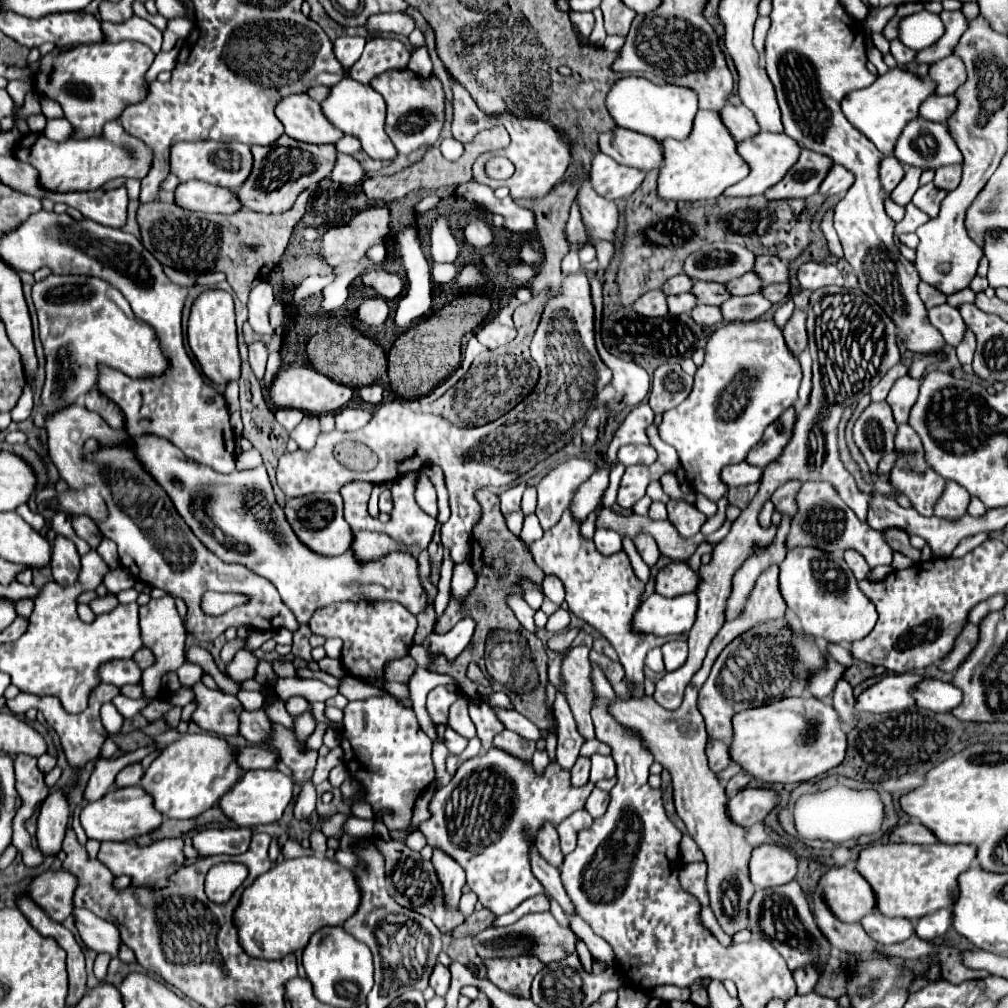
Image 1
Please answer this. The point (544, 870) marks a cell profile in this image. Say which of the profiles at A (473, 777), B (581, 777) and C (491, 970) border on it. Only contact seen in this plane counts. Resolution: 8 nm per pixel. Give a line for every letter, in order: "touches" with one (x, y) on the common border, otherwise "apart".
A: touches (533, 871)
B: apart
C: apart

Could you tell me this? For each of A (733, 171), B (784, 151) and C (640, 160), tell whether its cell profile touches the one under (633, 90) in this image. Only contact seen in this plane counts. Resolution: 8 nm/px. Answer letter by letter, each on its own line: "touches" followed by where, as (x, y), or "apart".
A: touches (686, 136)
B: apart
C: touches (639, 133)

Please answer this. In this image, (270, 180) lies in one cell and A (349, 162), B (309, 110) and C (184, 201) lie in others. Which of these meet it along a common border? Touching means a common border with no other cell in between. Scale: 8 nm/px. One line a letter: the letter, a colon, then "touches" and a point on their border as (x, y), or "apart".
A: touches (333, 165)
B: touches (307, 142)
C: touches (237, 198)

